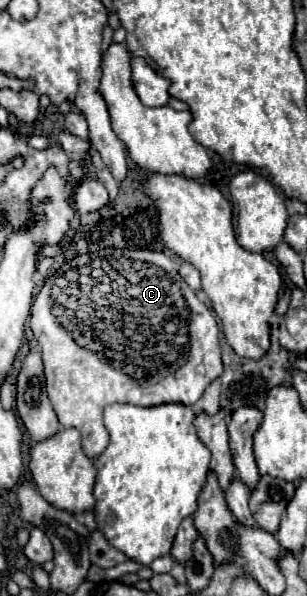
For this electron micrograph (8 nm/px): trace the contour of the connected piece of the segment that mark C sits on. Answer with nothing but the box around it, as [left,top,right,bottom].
[29,248,221,458]

